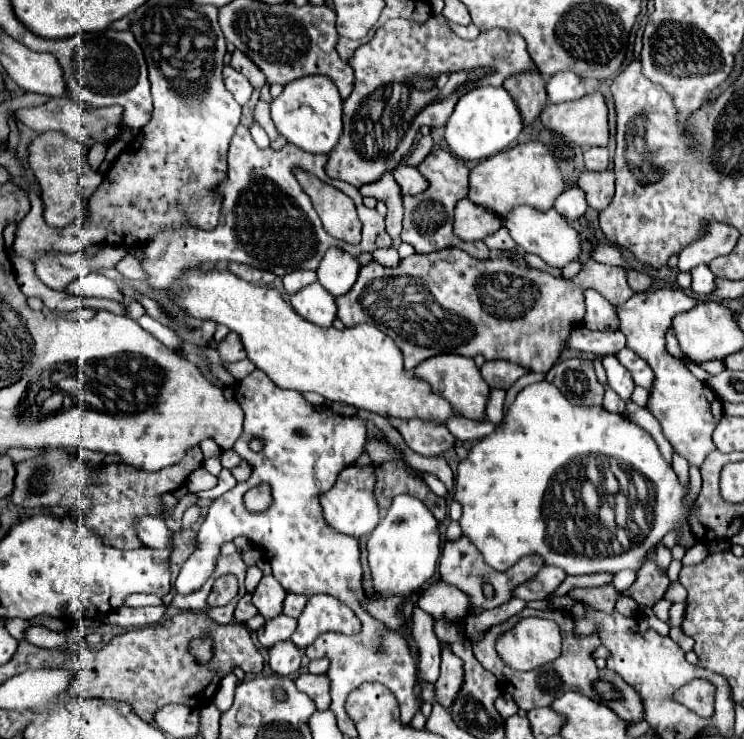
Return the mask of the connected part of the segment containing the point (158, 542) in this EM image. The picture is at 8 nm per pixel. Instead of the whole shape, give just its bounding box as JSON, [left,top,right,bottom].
[135,515,171,547]

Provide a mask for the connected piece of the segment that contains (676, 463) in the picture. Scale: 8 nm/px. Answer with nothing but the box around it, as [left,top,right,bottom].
[671,451,689,481]

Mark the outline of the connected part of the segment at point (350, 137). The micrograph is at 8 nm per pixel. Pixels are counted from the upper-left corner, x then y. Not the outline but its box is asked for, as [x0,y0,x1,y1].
[325,15,535,189]

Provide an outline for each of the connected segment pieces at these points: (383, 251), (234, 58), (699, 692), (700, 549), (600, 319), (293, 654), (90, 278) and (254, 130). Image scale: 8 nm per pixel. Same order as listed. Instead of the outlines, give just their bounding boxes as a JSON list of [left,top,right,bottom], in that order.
[[373,247,399,267],[229,51,265,89],[673,681,715,717],[681,543,707,565],[583,289,619,331],[269,641,301,675],[66,273,123,301],[251,123,271,147]]

